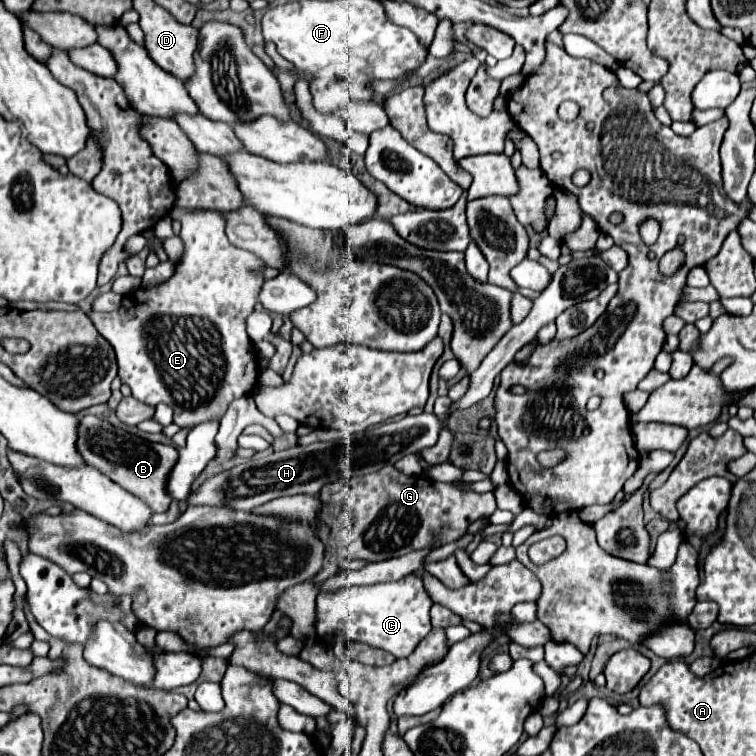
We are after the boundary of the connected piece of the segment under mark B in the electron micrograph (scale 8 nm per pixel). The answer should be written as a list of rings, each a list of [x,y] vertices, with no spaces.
[[[84,416],[78,422],[78,452],[82,454],[86,464],[98,468],[102,474],[106,474],[112,482],[120,484],[130,494],[146,500],[146,504],[154,512],[168,510],[172,498],[166,494],[166,478],[178,458],[174,446],[142,440],[134,434],[128,434],[126,430],[114,428],[110,422],[100,420],[98,416]]]

